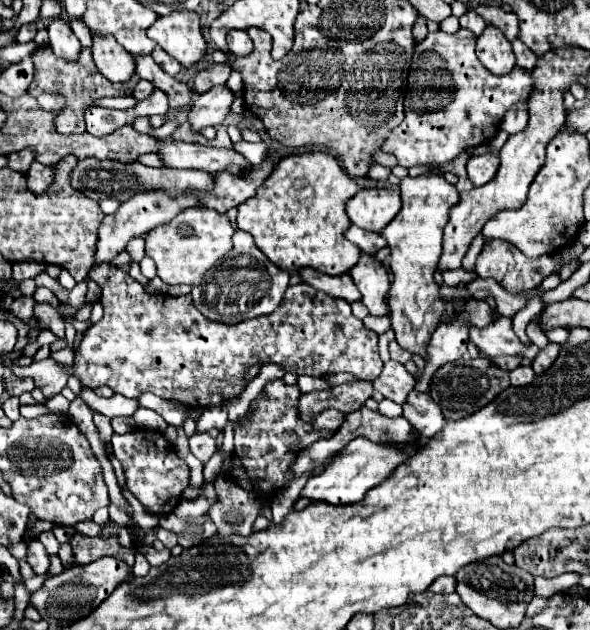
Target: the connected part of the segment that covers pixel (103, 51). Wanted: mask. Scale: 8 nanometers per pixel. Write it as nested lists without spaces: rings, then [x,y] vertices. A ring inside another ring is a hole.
[[[93,37],[93,61],[109,81],[125,83],[135,75],[133,55],[121,49],[113,37]]]

